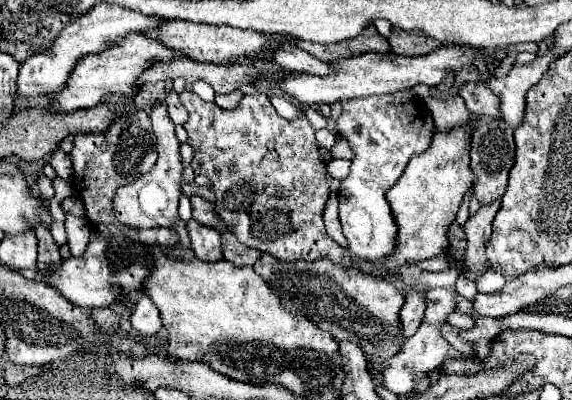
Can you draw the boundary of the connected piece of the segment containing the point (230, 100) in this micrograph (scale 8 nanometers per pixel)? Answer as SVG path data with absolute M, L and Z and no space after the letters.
M233 91L233 93L229 93L229 95L217 95L217 97L215 97L215 103L221 105L223 109L233 109L233 107L239 105L239 99L241 99L241 97L243 97L241 91Z

